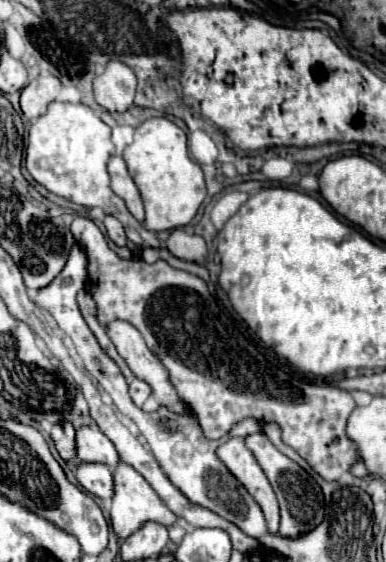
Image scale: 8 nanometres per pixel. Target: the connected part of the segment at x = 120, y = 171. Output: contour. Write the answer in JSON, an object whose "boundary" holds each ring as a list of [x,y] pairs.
{"boundary":[[[113,157],[109,161],[109,175],[111,175],[111,189],[127,203],[127,209],[137,221],[143,221],[143,203],[135,181],[131,179],[123,157]]]}

